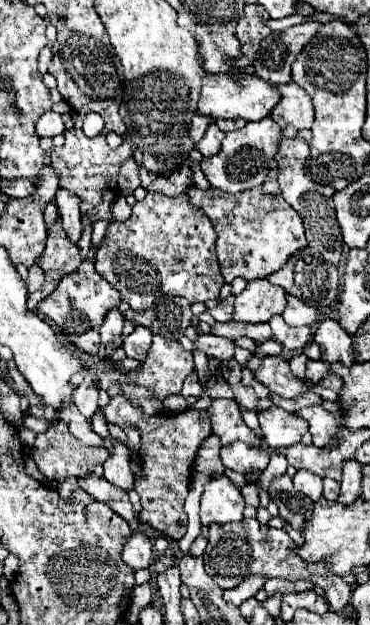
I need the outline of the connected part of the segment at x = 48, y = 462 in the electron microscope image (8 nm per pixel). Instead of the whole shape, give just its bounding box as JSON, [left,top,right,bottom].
[32,423,108,481]

